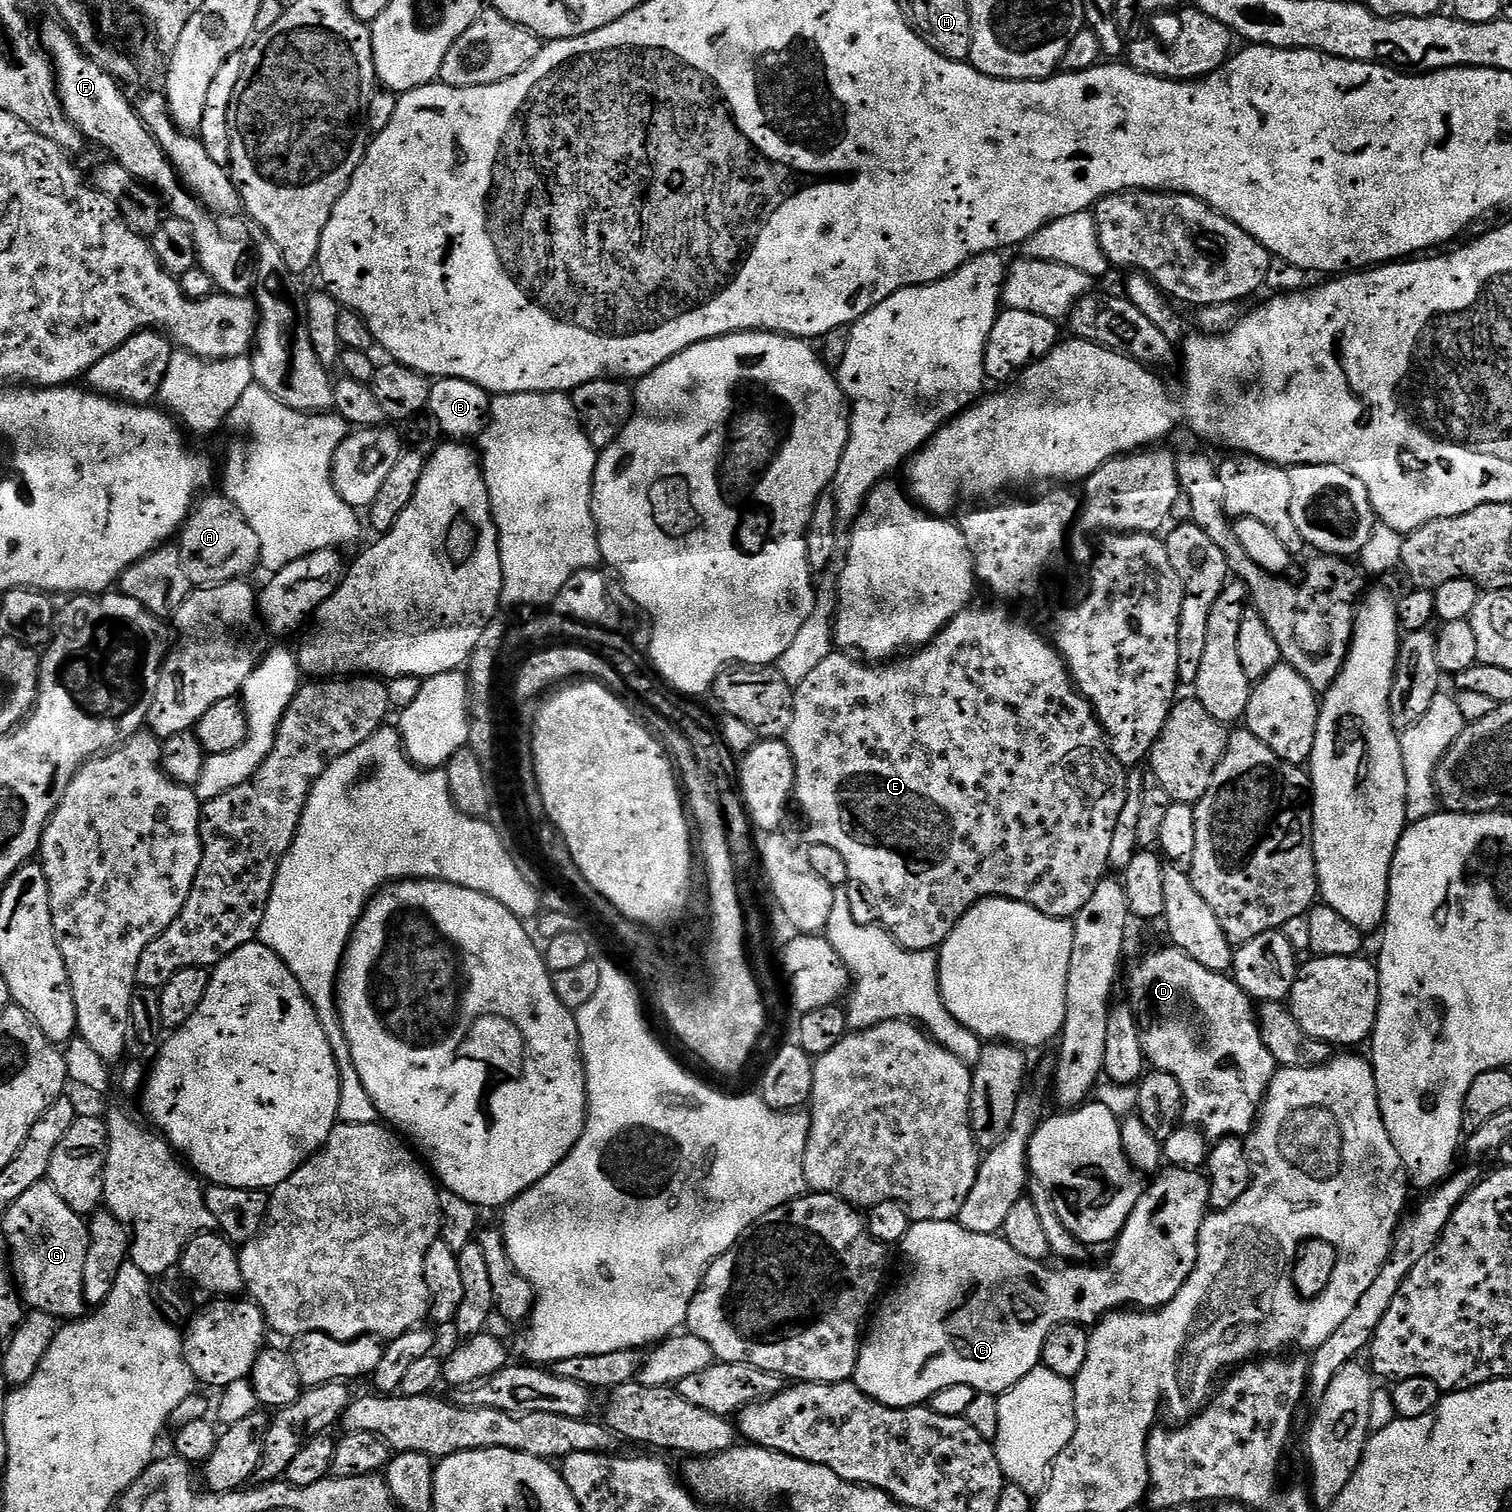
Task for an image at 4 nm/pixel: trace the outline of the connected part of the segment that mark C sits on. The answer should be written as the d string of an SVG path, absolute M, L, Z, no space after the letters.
M1175 1166L1169 1167L1167 1170L1161 1171L1153 1179L1157 1180L1149 1188L1141 1191L1139 1202L1134 1206L1126 1226L1114 1241L1114 1247L1111 1249L1111 1251L1113 1250L1112 1264L1104 1264L1101 1268L1091 1268L1091 1263L1088 1262L1081 1263L1079 1266L1056 1266L1060 1268L1051 1268L1051 1263L1042 1260L1031 1260L1022 1254L1018 1254L1018 1250L1014 1250L1014 1246L1010 1246L1004 1240L1003 1235L974 1234L962 1227L956 1220L915 1221L911 1230L906 1234L906 1238L901 1240L898 1245L899 1251L904 1251L904 1277L901 1278L896 1292L890 1293L889 1296L887 1293L883 1297L882 1303L879 1305L879 1308L881 1307L880 1313L878 1313L878 1308L866 1335L863 1337L860 1356L856 1359L855 1384L867 1396L891 1408L914 1408L927 1405L932 1396L938 1394L938 1390L946 1390L946 1386L958 1386L959 1384L972 1386L976 1388L977 1393L1003 1394L1009 1392L1018 1381L1026 1378L1026 1374L1030 1374L1030 1370L1034 1370L1041 1363L1040 1355L1042 1354L1042 1346L1046 1342L1046 1334L1050 1334L1050 1330L1055 1324L1092 1326L1101 1318L1107 1316L1108 1313L1124 1310L1129 1306L1136 1310L1155 1310L1169 1304L1178 1294L1178 1290L1182 1290L1182 1286L1190 1278L1190 1274L1194 1270L1196 1255L1198 1254L1200 1228L1204 1224L1205 1216L1209 1215L1210 1205L1208 1203L1208 1182L1199 1171Z

